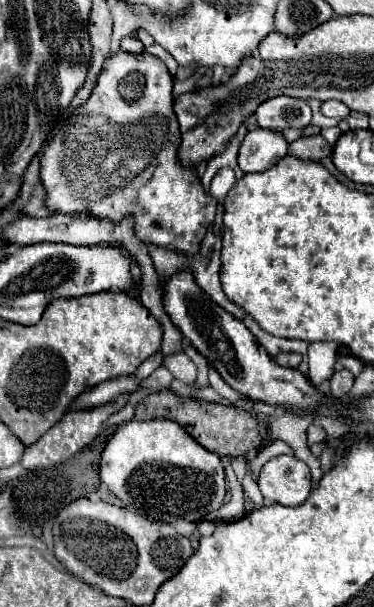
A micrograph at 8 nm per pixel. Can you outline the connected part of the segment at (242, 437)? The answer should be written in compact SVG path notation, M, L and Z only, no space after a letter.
M161 389L153 391L147 397L143 397L137 407L135 407L135 417L137 419L155 419L155 417L165 417L177 421L181 427L191 433L191 437L201 443L205 449L221 455L221 457L245 457L251 451L259 451L269 439L269 427L261 421L257 421L253 415L247 411L241 411L233 405L223 405L223 403L207 403L201 399L183 399L171 389Z

